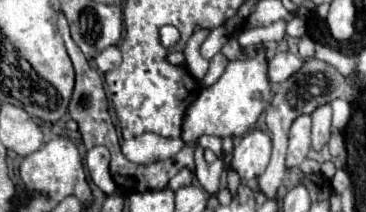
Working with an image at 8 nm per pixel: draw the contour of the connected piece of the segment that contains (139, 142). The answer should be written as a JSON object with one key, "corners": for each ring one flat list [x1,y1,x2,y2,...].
{"corners":[[142,133,122,143,122,153,128,161,138,165,150,165,156,161,170,159,186,143,182,139,166,139,156,133]]}

